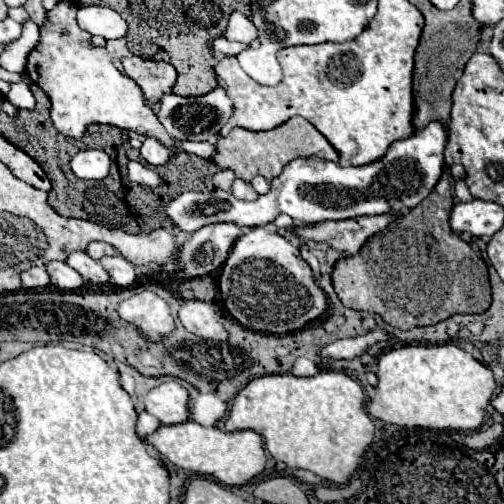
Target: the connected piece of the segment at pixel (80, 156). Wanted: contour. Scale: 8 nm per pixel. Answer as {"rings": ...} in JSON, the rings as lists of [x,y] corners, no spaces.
{"rings":[[[81,150],[71,158],[71,170],[77,178],[103,180],[109,174],[109,156],[103,150]]]}

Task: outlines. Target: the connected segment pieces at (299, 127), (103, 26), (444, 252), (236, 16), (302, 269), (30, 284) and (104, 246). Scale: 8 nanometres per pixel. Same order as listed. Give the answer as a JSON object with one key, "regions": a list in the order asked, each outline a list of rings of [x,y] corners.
{"regions":[[[[295,116],[289,118],[285,124],[267,130],[267,132],[249,132],[243,128],[233,128],[227,136],[217,136],[215,154],[211,162],[215,162],[219,168],[233,170],[233,174],[245,182],[249,182],[255,174],[261,174],[267,180],[273,180],[281,174],[281,170],[287,166],[287,162],[301,158],[301,156],[317,156],[323,160],[337,160],[337,152],[333,146],[319,134],[319,130],[309,124],[305,118]]],[[[85,6],[77,10],[77,24],[81,30],[101,36],[105,40],[123,38],[127,32],[125,20],[111,8],[105,6]]],[[[443,174],[437,188],[417,208],[369,238],[357,256],[341,258],[335,264],[333,286],[339,300],[347,308],[375,312],[399,330],[431,326],[453,314],[485,312],[491,306],[487,264],[451,230],[451,208],[451,186]]],[[[233,12],[227,24],[227,32],[223,34],[227,40],[235,40],[235,42],[243,42],[249,44],[251,40],[257,38],[257,28],[255,24],[241,12]]],[[[249,228],[229,252],[219,276],[221,302],[243,328],[263,334],[289,334],[319,318],[327,308],[325,292],[315,284],[309,264],[287,238],[265,228]]],[[[34,266],[21,274],[23,286],[27,288],[45,288],[49,286],[49,274],[45,266]]],[[[91,242],[87,246],[87,254],[91,258],[95,258],[95,260],[101,260],[103,256],[115,256],[117,250],[111,244],[107,244],[107,242]]]]}

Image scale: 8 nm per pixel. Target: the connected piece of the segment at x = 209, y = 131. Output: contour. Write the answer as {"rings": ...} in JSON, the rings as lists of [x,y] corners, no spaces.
{"rings":[[[217,86],[213,92],[197,96],[197,98],[185,98],[185,96],[179,96],[173,92],[165,94],[159,102],[157,118],[163,124],[163,128],[167,130],[167,134],[177,140],[193,140],[193,142],[207,140],[207,142],[211,142],[219,134],[219,128],[229,120],[231,112],[233,112],[233,104],[231,104],[229,96],[225,94],[223,88]]]}

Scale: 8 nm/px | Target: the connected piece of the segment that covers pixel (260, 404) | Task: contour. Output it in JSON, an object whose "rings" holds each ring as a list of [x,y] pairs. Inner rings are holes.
{"rings":[[[319,372],[311,378],[297,378],[293,374],[253,378],[235,396],[225,428],[229,432],[257,432],[275,460],[291,468],[311,470],[331,484],[345,484],[349,480],[375,434],[375,426],[365,412],[361,384],[343,372]]]}

